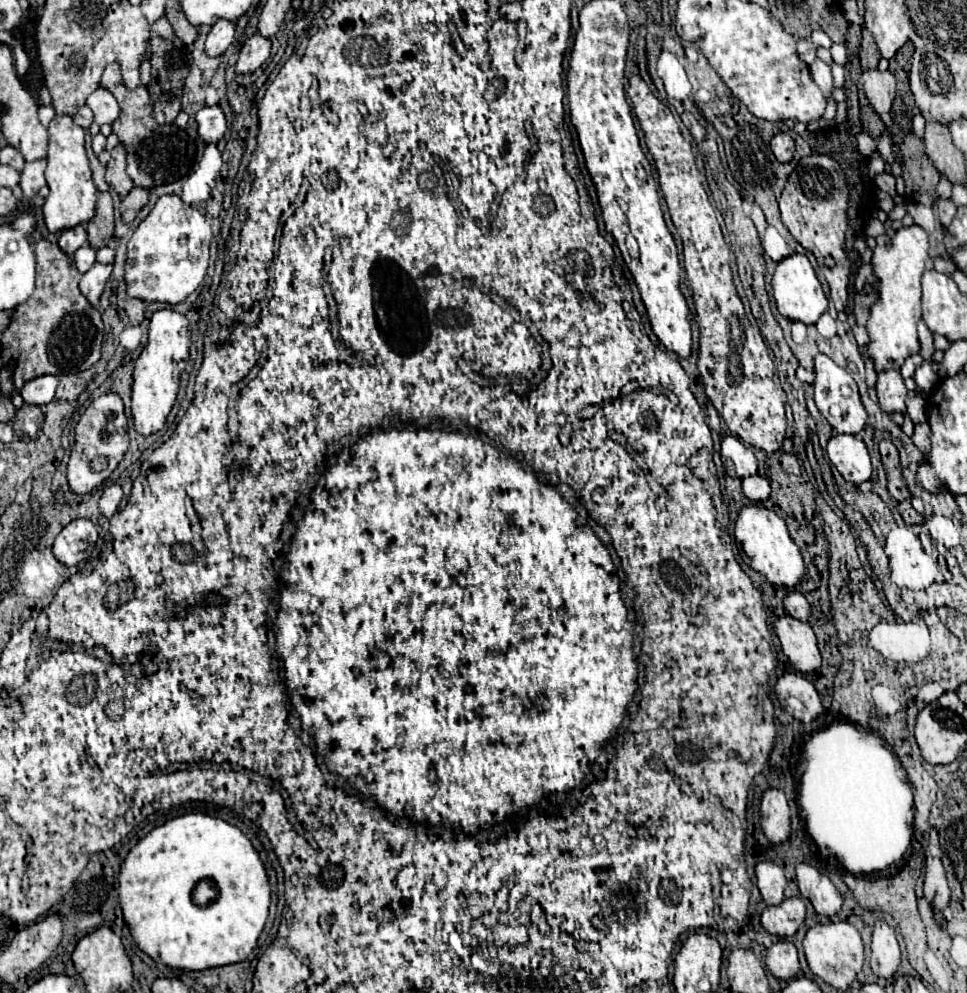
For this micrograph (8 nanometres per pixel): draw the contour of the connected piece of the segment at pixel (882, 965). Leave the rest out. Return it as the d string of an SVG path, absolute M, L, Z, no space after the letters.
M879 919L873 927L873 941L871 941L871 969L879 977L893 977L901 963L901 951L895 937L893 927Z

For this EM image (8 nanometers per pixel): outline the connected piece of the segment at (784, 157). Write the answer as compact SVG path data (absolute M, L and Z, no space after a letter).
M777 133L777 135L773 135L773 139L771 139L771 151L773 151L773 155L777 157L777 161L787 163L787 161L791 161L791 157L793 157L795 143L793 143L793 139L791 139L787 133Z

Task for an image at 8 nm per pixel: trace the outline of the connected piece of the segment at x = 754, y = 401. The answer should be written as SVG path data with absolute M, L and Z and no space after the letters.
M639 75L629 79L627 95L633 101L635 115L645 133L647 149L659 173L659 185L671 213L673 225L683 241L683 263L693 287L693 303L699 327L697 367L705 395L715 405L719 417L745 443L767 453L779 451L785 437L785 403L774 383L775 365L769 359L765 343L755 339L755 331L745 317L743 303L737 297L731 277L732 254L725 245L715 211L701 185L699 169L691 145L683 139L673 113L663 105Z

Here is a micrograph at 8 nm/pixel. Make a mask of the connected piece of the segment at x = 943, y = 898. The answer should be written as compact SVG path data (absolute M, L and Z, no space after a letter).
M931 831L929 845L925 851L925 881L923 895L927 903L933 907L933 919L939 927L945 927L945 909L949 905L949 887L945 879L945 871L941 865L941 849L937 841L937 831Z

